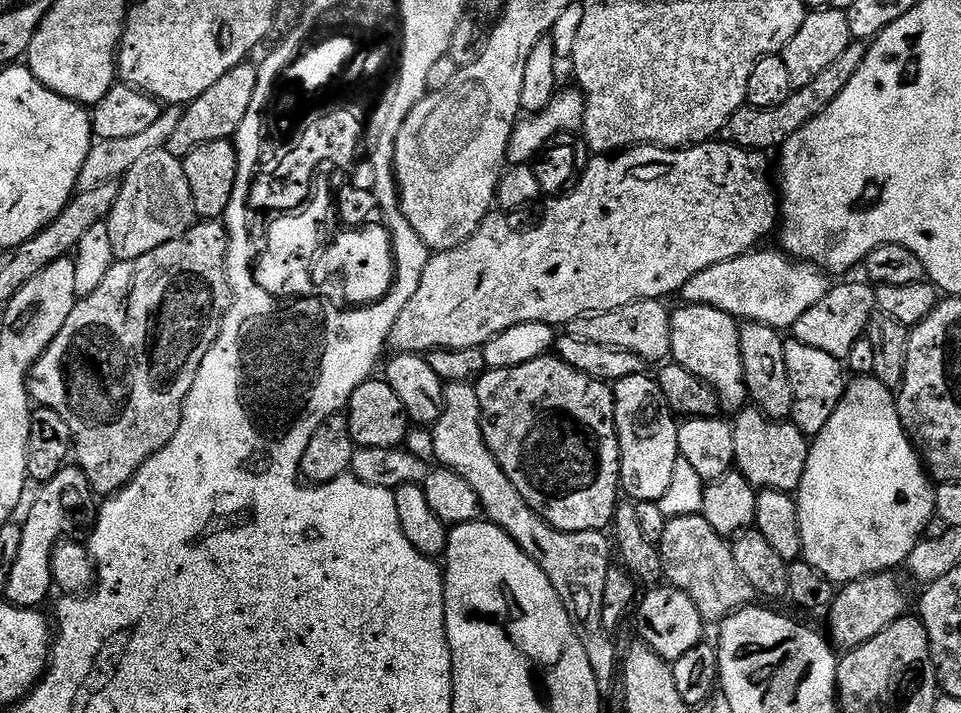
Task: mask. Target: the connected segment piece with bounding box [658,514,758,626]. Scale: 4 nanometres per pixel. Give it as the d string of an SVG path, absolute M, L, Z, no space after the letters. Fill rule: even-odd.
M673 515L666 530L662 530L658 547L664 567L664 580L671 587L682 590L682 594L690 594L690 602L698 606L698 614L709 625L719 625L731 612L749 607L755 601L752 599L757 599L754 586L746 582L742 570L738 570L734 562L731 543L718 535L704 516Z

